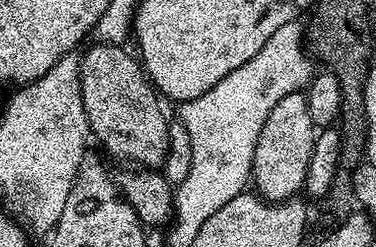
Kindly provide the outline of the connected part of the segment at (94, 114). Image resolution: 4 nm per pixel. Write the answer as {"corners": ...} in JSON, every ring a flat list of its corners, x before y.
{"corners":[[93,42,93,45,86,50,85,56,80,57,83,110,87,114,92,139,98,140,115,159,134,160,132,162,134,165,157,170,164,165,165,156,168,154,170,121,165,120,159,93,153,87,152,80,146,76,140,59,132,51,129,53,127,49,128,47,120,44]]}

